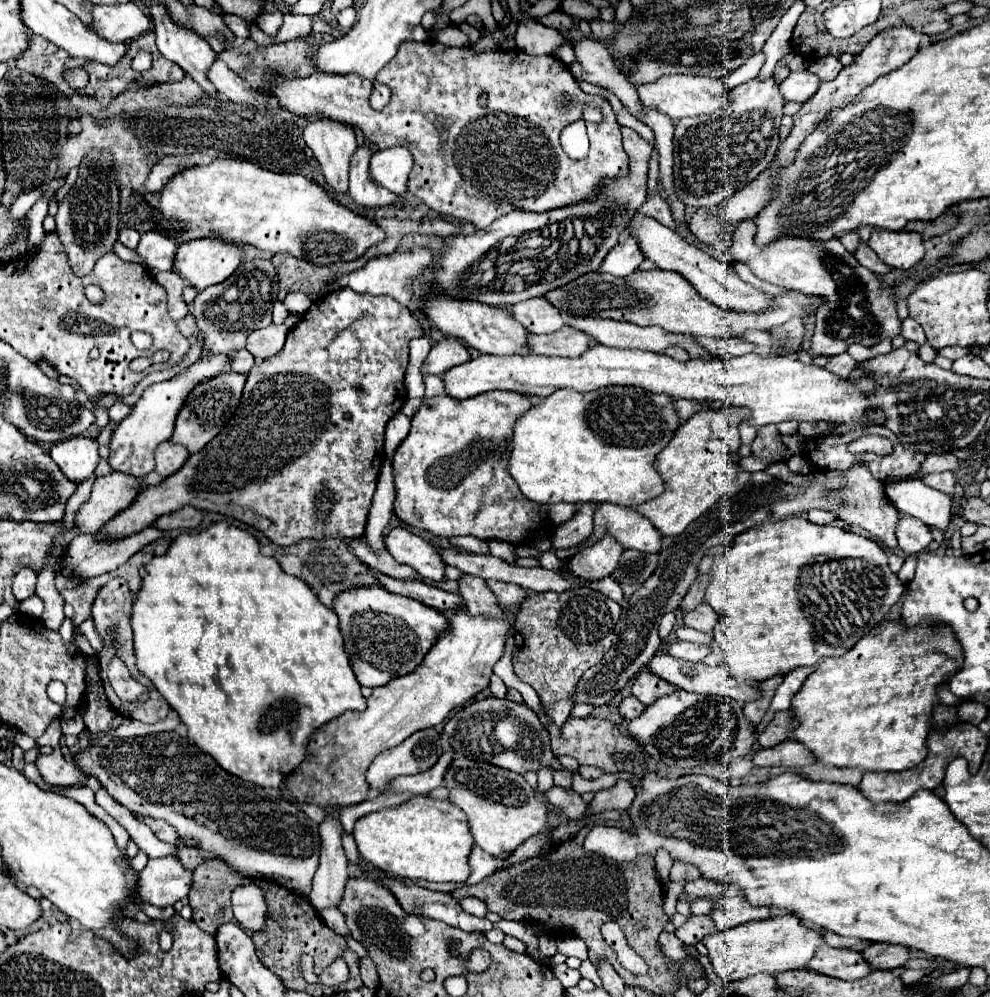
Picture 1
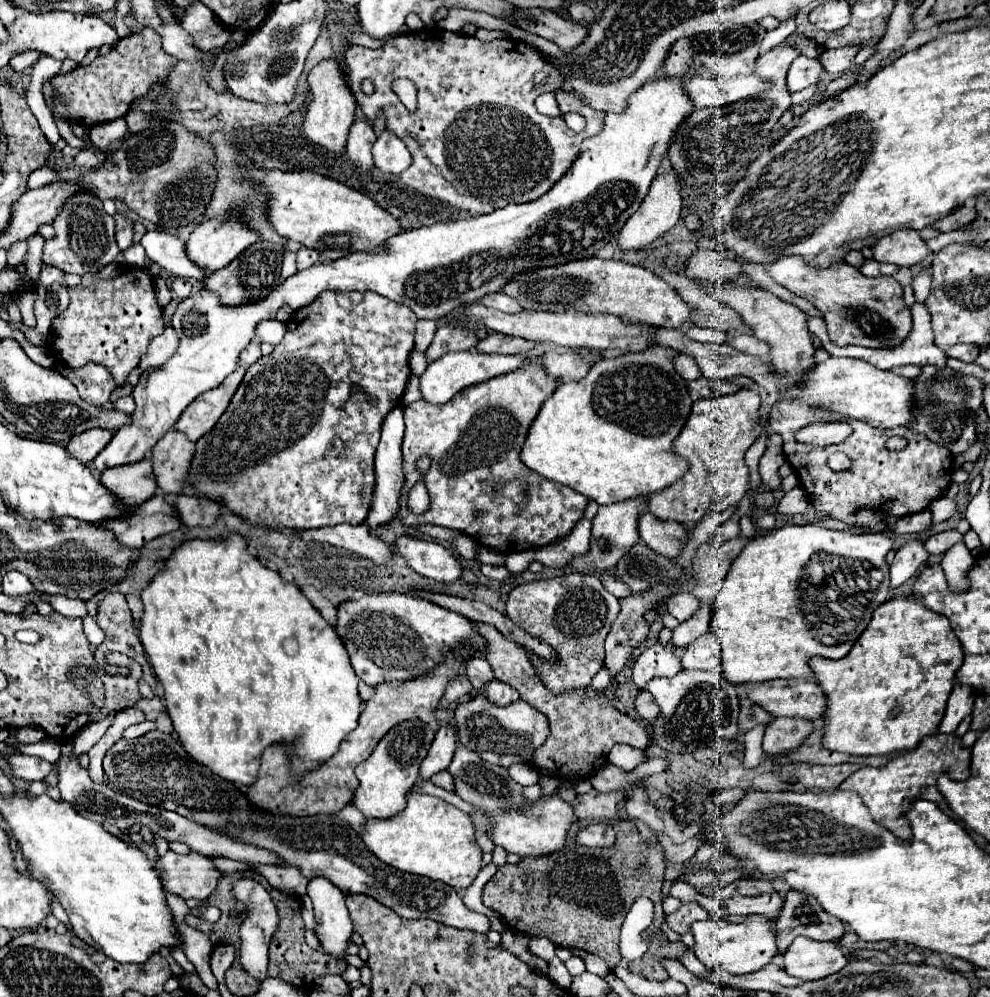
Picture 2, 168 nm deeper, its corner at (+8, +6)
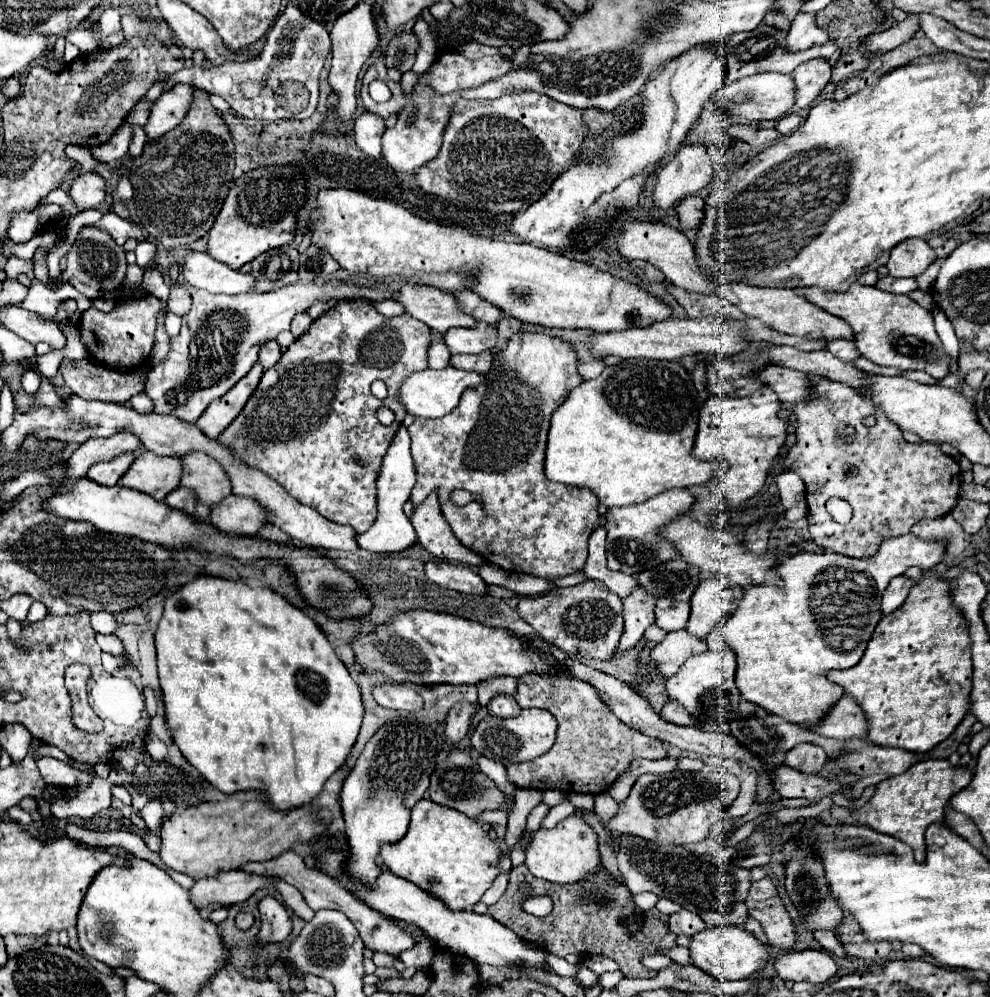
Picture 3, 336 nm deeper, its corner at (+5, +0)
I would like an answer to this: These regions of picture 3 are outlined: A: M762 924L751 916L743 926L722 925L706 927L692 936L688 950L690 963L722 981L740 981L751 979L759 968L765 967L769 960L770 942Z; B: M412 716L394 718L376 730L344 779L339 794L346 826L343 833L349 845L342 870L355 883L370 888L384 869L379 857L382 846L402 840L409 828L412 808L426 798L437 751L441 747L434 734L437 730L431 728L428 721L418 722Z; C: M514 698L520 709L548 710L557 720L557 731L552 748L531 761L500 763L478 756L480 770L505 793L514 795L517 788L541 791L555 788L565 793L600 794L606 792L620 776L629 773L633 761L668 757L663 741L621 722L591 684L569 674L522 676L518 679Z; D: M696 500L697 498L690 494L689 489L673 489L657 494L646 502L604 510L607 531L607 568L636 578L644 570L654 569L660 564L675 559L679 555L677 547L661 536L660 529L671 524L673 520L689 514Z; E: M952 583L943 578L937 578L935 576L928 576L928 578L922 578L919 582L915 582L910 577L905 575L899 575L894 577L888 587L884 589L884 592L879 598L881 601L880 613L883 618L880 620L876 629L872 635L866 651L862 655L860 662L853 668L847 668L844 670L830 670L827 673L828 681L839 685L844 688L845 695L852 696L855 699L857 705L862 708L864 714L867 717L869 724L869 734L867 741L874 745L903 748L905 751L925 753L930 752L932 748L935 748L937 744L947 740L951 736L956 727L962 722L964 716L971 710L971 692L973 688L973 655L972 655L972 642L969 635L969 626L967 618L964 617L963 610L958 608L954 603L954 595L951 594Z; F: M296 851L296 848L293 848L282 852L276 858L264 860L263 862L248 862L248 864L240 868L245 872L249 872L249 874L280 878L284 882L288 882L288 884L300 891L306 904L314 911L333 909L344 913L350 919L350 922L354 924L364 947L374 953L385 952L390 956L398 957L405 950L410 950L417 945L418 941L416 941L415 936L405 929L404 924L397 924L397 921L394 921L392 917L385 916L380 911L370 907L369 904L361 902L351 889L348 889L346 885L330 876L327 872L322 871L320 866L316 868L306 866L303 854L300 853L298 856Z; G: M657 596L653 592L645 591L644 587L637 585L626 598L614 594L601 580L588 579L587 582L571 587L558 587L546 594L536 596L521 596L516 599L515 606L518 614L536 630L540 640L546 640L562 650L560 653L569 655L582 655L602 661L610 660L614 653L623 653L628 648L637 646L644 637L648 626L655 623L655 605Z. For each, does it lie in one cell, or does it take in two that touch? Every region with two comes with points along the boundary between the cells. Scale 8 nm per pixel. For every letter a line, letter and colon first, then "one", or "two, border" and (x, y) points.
A: two, border (742, 926), (755, 936), (768, 947)
B: one
C: two, border (505, 763), (505, 776), (517, 787)
D: one
E: two, border (915, 582), (909, 588), (900, 607), (890, 614), (883, 616)
F: one
G: two, border (623, 598), (623, 631), (617, 643), (616, 649), (618, 651)

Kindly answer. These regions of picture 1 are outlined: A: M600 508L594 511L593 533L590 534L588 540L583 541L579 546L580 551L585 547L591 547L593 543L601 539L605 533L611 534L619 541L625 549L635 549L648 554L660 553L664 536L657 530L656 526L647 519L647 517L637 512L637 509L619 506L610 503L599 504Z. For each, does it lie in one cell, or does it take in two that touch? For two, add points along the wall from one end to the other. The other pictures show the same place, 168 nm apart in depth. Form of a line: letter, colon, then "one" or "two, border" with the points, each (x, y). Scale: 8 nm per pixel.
A: one

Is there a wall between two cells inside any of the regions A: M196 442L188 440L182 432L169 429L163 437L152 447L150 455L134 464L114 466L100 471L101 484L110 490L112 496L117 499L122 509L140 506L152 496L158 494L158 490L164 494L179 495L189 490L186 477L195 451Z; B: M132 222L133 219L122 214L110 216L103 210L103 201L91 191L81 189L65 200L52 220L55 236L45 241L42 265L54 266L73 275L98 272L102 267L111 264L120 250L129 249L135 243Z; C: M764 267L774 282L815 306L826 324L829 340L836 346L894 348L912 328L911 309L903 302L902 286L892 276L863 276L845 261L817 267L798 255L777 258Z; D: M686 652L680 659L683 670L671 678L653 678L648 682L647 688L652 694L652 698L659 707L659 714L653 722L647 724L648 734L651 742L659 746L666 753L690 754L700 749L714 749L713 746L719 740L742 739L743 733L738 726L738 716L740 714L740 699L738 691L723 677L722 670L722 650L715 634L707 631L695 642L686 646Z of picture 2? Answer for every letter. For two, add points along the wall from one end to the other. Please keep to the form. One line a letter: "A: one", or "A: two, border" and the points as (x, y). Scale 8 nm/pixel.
A: two, border (150, 455), (152, 473), (158, 489)
B: two, border (114, 216), (113, 233), (117, 246), (120, 249)
C: one
D: two, border (683, 669), (694, 668), (720, 672)

